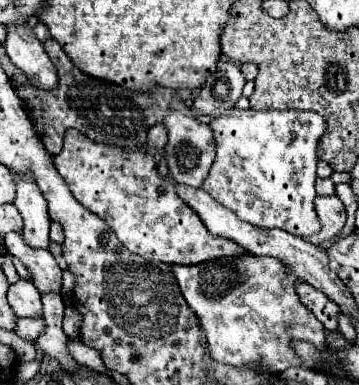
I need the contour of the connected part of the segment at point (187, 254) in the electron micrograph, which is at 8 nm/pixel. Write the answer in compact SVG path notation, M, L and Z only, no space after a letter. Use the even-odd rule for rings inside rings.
M67 131L63 151L53 157L53 163L73 197L99 215L113 229L117 239L135 255L169 265L197 265L217 257L245 253L237 249L233 241L209 235L201 219L177 199L177 193L173 191L175 179L161 179L153 157L147 153L99 145L79 131ZM163 185L167 189L159 193L159 187Z

